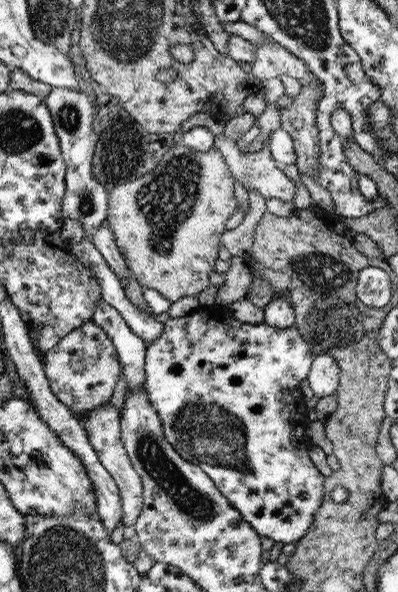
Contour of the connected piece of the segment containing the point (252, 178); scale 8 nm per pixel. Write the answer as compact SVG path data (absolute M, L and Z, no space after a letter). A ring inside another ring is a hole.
M223 132L214 136L214 145L222 153L232 177L235 181L239 181L247 191L253 189L266 201L278 198L285 202L293 202L297 185L283 174L282 167L272 158L271 150L269 151L267 147L253 153L240 151L239 146Z

